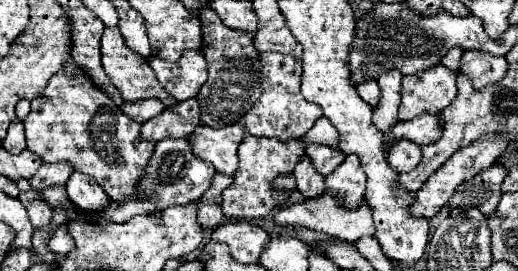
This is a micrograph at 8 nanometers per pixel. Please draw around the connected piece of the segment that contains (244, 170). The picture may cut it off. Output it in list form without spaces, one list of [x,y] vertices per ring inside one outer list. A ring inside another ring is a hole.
[[[247,136],[239,144],[239,168],[233,176],[233,184],[223,190],[223,214],[229,220],[251,220],[251,218],[263,218],[271,214],[275,208],[279,208],[289,194],[279,194],[271,190],[271,180],[277,174],[291,172],[293,166],[301,160],[305,154],[303,146],[297,140],[281,142],[277,138],[259,138],[259,136]]]

